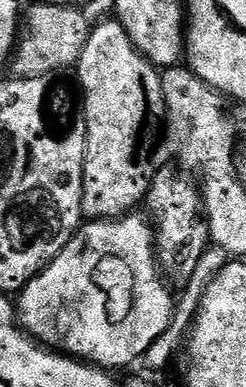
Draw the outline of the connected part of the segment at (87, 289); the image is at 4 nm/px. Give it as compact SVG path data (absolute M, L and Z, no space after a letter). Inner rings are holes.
M137 215L82 223L63 251L21 289L19 320L24 331L34 340L50 350L68 354L99 368L114 370L125 368L136 360L138 363L144 357L147 346L151 346L163 330L167 330L173 321L175 296L169 293L170 285L157 258L154 225Z

